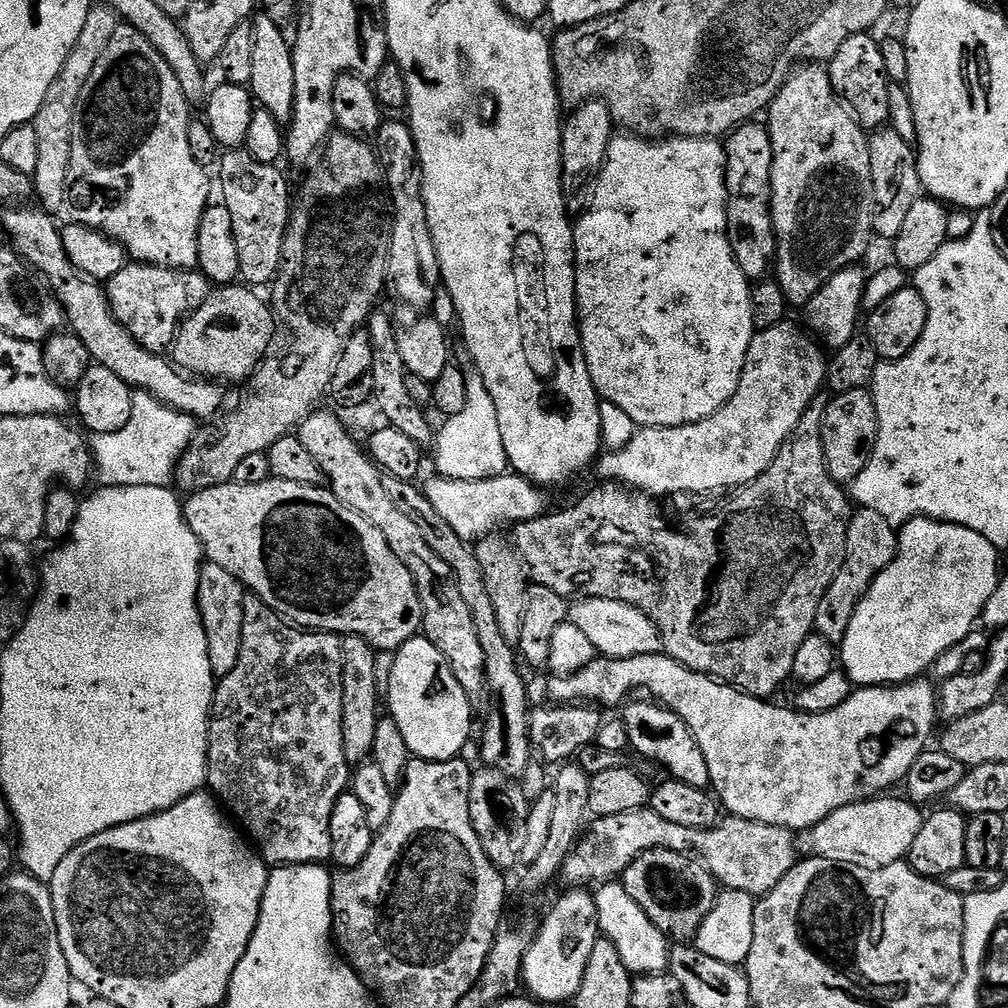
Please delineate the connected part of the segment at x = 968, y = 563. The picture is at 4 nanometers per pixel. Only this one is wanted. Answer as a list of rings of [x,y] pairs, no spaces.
[[[915,516],[914,519],[906,521],[898,532],[896,556],[890,562],[890,566],[886,566],[886,570],[882,570],[882,574],[878,574],[878,578],[874,578],[874,582],[862,598],[858,610],[854,610],[854,618],[850,618],[850,630],[846,630],[846,638],[838,646],[839,663],[853,685],[891,686],[893,684],[906,684],[909,680],[923,677],[927,673],[924,671],[939,656],[944,656],[951,648],[958,647],[971,634],[972,627],[978,624],[978,621],[983,617],[986,602],[990,602],[990,594],[994,594],[994,590],[998,586],[1002,575],[1000,556],[1001,553],[998,549],[990,542],[986,542],[986,538],[982,538],[982,534],[978,534],[978,530],[970,530],[961,524],[951,524],[945,520],[932,520],[929,516]]]

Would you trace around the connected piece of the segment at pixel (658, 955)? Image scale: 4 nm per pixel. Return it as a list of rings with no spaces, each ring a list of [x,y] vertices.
[[[604,882],[595,889],[596,905],[598,906],[598,922],[601,933],[614,942],[618,950],[618,958],[626,966],[626,970],[636,976],[658,976],[668,972],[668,959],[672,953],[667,936],[646,918],[642,906],[626,894],[623,883]]]

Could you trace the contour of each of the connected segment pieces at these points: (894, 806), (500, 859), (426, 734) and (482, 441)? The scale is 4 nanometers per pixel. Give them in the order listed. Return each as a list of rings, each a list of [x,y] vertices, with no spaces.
[[[884,798],[858,800],[855,804],[847,804],[834,810],[834,814],[830,814],[807,832],[799,833],[799,847],[803,851],[805,848],[805,853],[808,856],[821,856],[830,862],[846,862],[870,870],[878,870],[882,866],[901,863],[907,857],[910,846],[914,846],[914,838],[918,838],[918,830],[922,830],[925,813],[907,798],[901,798],[901,800],[880,799]]]
[[[480,766],[472,773],[470,782],[470,818],[474,822],[474,830],[478,830],[478,842],[486,850],[486,854],[495,862],[501,870],[509,870],[517,863],[523,861],[526,850],[526,838],[528,837],[528,814],[530,811],[530,796],[519,788],[517,781],[511,776],[502,774],[493,768]]]
[[[423,634],[397,648],[393,660],[386,708],[401,730],[411,755],[422,760],[457,759],[472,732],[474,704],[466,690],[458,686],[454,670],[450,670],[446,658],[438,654],[438,646],[430,643]]]
[[[466,371],[466,406],[462,414],[449,416],[443,423],[434,436],[435,471],[441,477],[456,481],[487,481],[509,471],[506,446],[502,446],[502,426],[498,426],[498,410],[494,410],[494,398],[490,398],[482,374]]]

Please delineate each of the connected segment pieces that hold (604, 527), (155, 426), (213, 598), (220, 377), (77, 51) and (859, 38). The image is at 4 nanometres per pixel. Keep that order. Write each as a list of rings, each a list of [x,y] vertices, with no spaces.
[[[827,395],[815,396],[812,405],[808,407],[806,414],[798,422],[794,435],[780,448],[780,454],[774,463],[755,482],[745,484],[733,495],[736,497],[729,502],[728,512],[716,512],[713,516],[696,516],[693,520],[686,521],[685,524],[671,524],[670,521],[664,520],[663,510],[656,505],[659,503],[648,493],[637,492],[623,484],[604,482],[599,485],[601,488],[586,493],[573,508],[564,508],[561,512],[549,511],[543,516],[527,520],[524,524],[515,525],[516,551],[520,553],[520,559],[524,561],[531,583],[546,586],[550,590],[554,590],[554,594],[565,598],[593,596],[594,598],[610,598],[618,602],[626,602],[638,610],[642,610],[642,614],[646,614],[652,619],[654,626],[660,631],[663,651],[670,658],[682,662],[682,666],[686,666],[698,674],[706,674],[713,680],[719,680],[720,683],[728,684],[754,698],[771,701],[775,697],[772,695],[784,683],[792,680],[794,658],[798,654],[802,642],[806,642],[806,638],[813,635],[816,627],[818,602],[822,602],[826,590],[830,590],[848,553],[848,527],[852,521],[854,504],[849,493],[828,473],[824,451],[820,445],[820,427],[828,401]]]
[[[137,391],[132,398],[132,417],[122,430],[114,434],[93,435],[90,451],[94,461],[94,476],[103,487],[168,486],[173,483],[180,456],[196,437],[196,417],[177,412],[163,404],[157,396]]]
[[[208,562],[201,567],[198,582],[198,610],[202,626],[206,630],[206,646],[210,654],[210,670],[213,677],[230,674],[238,666],[238,654],[242,646],[242,626],[244,625],[244,597],[246,589],[230,570]]]
[[[239,283],[216,286],[209,291],[206,302],[198,306],[198,310],[188,313],[180,325],[180,333],[176,336],[176,342],[170,349],[173,361],[185,373],[196,378],[203,378],[213,382],[225,382],[224,380],[247,381],[255,372],[256,367],[269,355],[268,347],[272,344],[272,335],[278,329],[278,321],[269,305],[260,296],[255,296],[253,289],[241,286]]]
[[[106,2],[93,3],[90,14],[86,14],[86,26],[82,26],[82,34],[78,34],[78,42],[74,42],[74,50],[70,50],[58,78],[54,78],[54,86],[50,86],[50,94],[46,94],[46,102],[42,102],[32,121],[34,130],[38,133],[38,170],[31,178],[35,199],[40,199],[39,207],[45,213],[56,214],[59,208],[61,211],[67,205],[76,107],[82,98],[82,90],[86,90],[86,82],[90,82],[90,74],[94,74],[94,66],[98,66],[98,58],[102,58],[106,46],[110,46],[114,30],[118,30],[121,22],[120,15]]]
[[[863,32],[854,34],[854,38],[846,38],[846,42],[838,46],[838,54],[834,54],[834,58],[826,64],[832,89],[865,130],[885,127],[889,123],[890,114],[888,89],[890,81],[882,60],[880,40],[874,37],[875,35]]]

